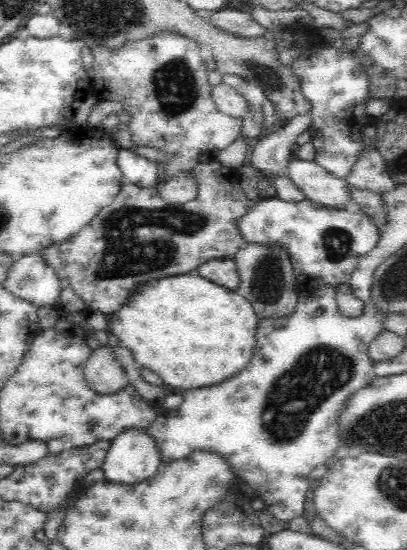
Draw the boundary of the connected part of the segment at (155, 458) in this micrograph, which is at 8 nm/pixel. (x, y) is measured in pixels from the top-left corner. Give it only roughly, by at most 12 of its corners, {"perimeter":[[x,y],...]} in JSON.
{"perimeter":[[146,431],[112,441],[104,480],[138,486],[158,472],[159,452]]}

